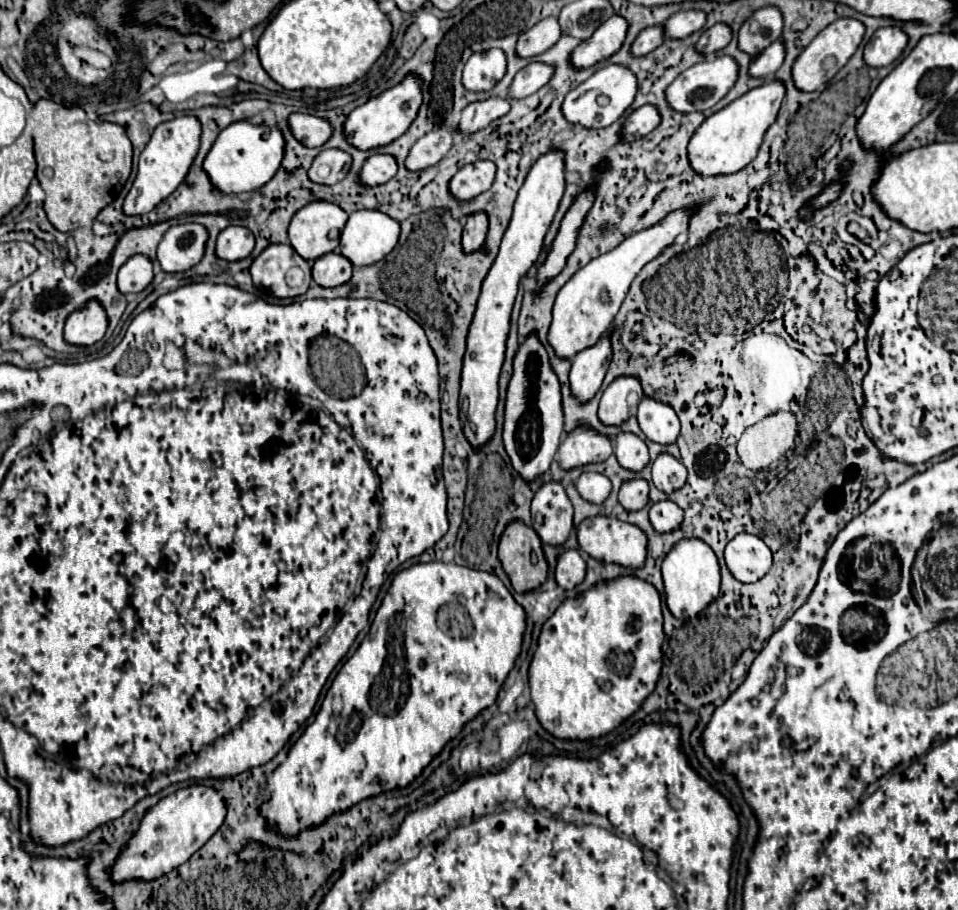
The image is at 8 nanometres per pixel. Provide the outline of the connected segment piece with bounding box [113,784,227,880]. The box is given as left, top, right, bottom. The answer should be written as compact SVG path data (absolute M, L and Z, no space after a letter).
M193 784L189 788L173 792L145 814L139 832L129 840L127 848L117 858L113 878L151 880L159 878L165 872L171 872L173 868L185 864L191 858L191 854L195 854L221 828L225 816L227 800L211 786Z

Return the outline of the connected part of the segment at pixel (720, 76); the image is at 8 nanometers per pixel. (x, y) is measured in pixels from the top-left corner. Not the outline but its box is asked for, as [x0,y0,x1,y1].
[665,56,739,112]

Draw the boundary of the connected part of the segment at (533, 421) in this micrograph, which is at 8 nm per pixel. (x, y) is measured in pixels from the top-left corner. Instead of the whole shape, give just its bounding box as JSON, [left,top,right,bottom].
[503,332,563,480]

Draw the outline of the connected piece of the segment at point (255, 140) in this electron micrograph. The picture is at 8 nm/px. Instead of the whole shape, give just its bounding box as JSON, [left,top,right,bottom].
[203,120,285,194]

